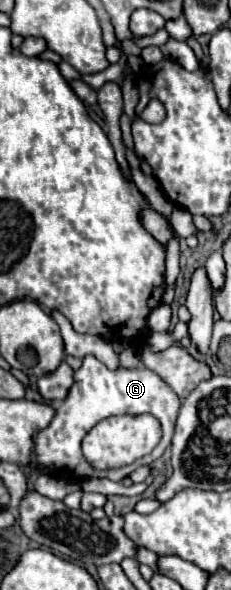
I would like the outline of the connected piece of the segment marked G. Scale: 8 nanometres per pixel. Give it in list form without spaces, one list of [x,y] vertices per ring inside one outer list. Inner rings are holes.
[[[85,357],[83,365],[75,371],[73,375],[75,383],[69,391],[69,395],[55,403],[57,415],[51,421],[51,425],[43,431],[37,433],[37,465],[45,465],[45,467],[57,467],[69,469],[69,475],[73,479],[85,479],[85,477],[107,477],[111,481],[121,481],[125,477],[129,477],[129,473],[133,473],[137,467],[147,465],[155,459],[159,459],[165,451],[165,447],[171,443],[173,437],[173,427],[175,427],[175,419],[179,413],[179,397],[173,393],[173,389],[169,389],[169,385],[165,385],[165,381],[161,381],[161,377],[157,377],[157,373],[153,373],[151,369],[145,367],[137,367],[137,369],[125,369],[125,367],[117,367],[115,371],[111,371],[109,367],[105,367],[101,361],[97,361],[95,357]],[[149,413],[153,417],[159,419],[161,429],[163,429],[163,437],[159,441],[159,445],[155,447],[155,455],[145,455],[143,459],[133,461],[127,467],[117,467],[117,469],[107,469],[107,471],[97,471],[93,469],[87,459],[81,453],[81,439],[103,419],[113,417],[113,415],[143,415]]]

